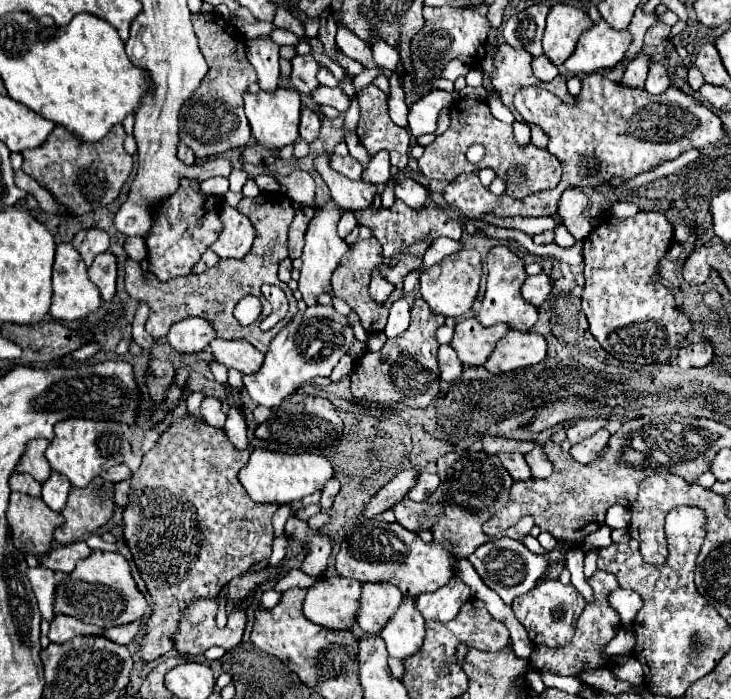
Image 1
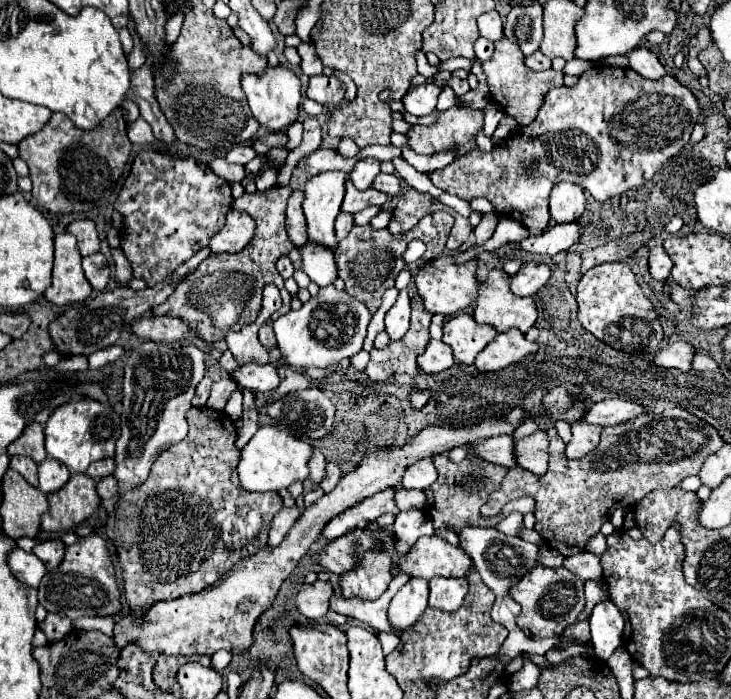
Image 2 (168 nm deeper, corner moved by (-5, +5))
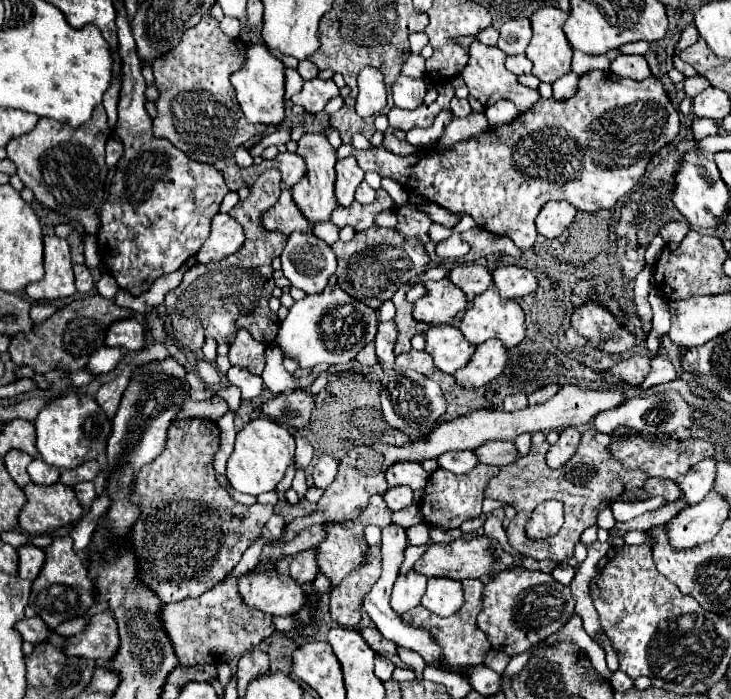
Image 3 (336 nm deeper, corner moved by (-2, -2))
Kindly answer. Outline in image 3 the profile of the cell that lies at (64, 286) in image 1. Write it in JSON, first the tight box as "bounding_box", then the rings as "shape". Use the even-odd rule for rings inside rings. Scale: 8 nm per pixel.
{"bounding_box":[26,235,74,301],"shape":[[[56,235],[44,237],[44,277],[26,287],[26,295],[34,301],[50,301],[74,295],[74,273],[70,261],[70,245]]]}

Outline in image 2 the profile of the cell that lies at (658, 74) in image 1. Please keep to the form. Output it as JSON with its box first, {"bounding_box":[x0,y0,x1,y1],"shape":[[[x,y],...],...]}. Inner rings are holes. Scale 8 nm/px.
{"bounding_box":[629,46,667,80],"shape":[[[641,46],[629,54],[629,66],[631,66],[631,70],[635,70],[637,74],[641,74],[643,78],[649,78],[649,80],[659,80],[661,76],[667,74],[663,64],[659,62],[657,54],[645,46]]]}

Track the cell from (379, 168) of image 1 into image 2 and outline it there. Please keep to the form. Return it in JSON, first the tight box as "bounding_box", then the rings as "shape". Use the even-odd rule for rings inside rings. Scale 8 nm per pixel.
{"bounding_box":[349,158,381,190],"shape":[[[363,158],[355,164],[349,178],[353,180],[357,190],[367,190],[371,186],[371,180],[375,180],[377,174],[381,174],[381,162],[375,158]]]}

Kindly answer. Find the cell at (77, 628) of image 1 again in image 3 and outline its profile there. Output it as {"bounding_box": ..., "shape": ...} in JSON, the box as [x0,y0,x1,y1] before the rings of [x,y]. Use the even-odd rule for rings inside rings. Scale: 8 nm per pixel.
{"bounding_box":[16,617,48,643],"shape":[[[32,617],[32,619],[20,619],[20,623],[16,623],[16,631],[20,631],[24,641],[30,643],[44,643],[48,639],[48,627],[40,617]]]}

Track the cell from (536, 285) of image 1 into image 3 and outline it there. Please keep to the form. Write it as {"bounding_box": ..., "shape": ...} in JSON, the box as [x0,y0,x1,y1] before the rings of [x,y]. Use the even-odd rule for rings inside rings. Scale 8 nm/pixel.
{"bounding_box":[492,267,538,299],"shape":[[[498,267],[492,271],[492,283],[498,293],[508,299],[520,299],[538,287],[532,271],[522,267]]]}

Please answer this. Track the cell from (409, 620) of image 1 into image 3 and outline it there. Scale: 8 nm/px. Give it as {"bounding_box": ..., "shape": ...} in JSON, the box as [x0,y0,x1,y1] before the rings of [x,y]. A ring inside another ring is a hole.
{"bounding_box":[392,569,426,615],"shape":[[[410,569],[408,575],[398,575],[394,587],[392,587],[392,609],[402,615],[408,609],[414,609],[420,605],[420,599],[426,591],[426,577],[418,575],[418,571]]]}

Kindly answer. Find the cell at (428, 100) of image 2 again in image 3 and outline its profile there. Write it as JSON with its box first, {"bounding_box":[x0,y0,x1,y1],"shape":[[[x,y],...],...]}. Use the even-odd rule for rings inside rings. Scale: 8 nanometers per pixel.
{"bounding_box":[392,75,426,109],"shape":[[[400,75],[392,85],[392,99],[394,99],[394,105],[398,105],[400,109],[418,107],[424,101],[424,95],[426,95],[424,79],[410,79]]]}

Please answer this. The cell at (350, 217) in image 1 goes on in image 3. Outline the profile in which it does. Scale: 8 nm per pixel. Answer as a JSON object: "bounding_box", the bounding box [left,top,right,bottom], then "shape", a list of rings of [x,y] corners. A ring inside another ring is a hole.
{"bounding_box":[312,223,338,245],"shape":[[[318,223],[316,227],[312,227],[312,233],[320,239],[324,239],[328,245],[336,243],[338,241],[338,227],[334,223]]]}

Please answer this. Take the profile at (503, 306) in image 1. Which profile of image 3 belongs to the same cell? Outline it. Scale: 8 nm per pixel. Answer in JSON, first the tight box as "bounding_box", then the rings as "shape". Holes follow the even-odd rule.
{"bounding_box":[460,285,524,349],"shape":[[[492,285],[472,301],[472,307],[466,309],[460,321],[460,331],[464,333],[464,339],[470,341],[472,345],[484,343],[486,339],[494,337],[494,339],[500,339],[506,349],[512,349],[524,339],[524,311],[514,299],[502,299],[496,287]]]}

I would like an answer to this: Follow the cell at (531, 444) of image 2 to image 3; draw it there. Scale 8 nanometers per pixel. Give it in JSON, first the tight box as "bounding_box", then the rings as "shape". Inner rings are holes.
{"bounding_box":[472,441,516,465],"shape":[[[492,441],[492,443],[484,443],[480,447],[476,447],[472,451],[478,457],[478,463],[486,463],[486,465],[508,465],[512,461],[516,461],[516,447],[512,441]]]}

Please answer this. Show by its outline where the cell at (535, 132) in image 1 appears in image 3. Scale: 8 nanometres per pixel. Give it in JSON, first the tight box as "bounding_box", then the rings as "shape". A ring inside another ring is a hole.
{"bounding_box":[460,41,540,113],"shape":[[[474,41],[470,45],[470,61],[460,75],[462,75],[470,95],[476,97],[484,107],[490,107],[498,99],[510,99],[516,105],[516,109],[520,113],[524,113],[532,107],[532,103],[536,103],[540,99],[540,95],[538,95],[536,89],[528,89],[528,87],[520,85],[516,75],[506,71],[504,59],[506,59],[506,53],[502,53],[498,47],[488,47],[488,45],[482,45],[480,41]]]}

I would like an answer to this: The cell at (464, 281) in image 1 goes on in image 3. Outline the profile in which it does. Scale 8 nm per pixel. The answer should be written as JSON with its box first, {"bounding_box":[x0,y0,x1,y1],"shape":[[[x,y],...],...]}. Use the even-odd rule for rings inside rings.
{"bounding_box":[412,279,466,325],"shape":[[[448,279],[426,281],[426,295],[422,295],[412,309],[416,321],[428,325],[450,323],[452,317],[466,309],[466,295]]]}

